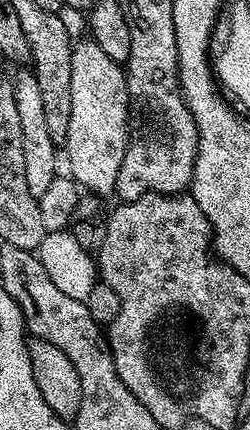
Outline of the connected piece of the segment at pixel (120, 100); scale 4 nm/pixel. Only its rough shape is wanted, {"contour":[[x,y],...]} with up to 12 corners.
{"contour":[[91,38],[73,43],[70,130],[81,189],[116,191],[128,77]]}

